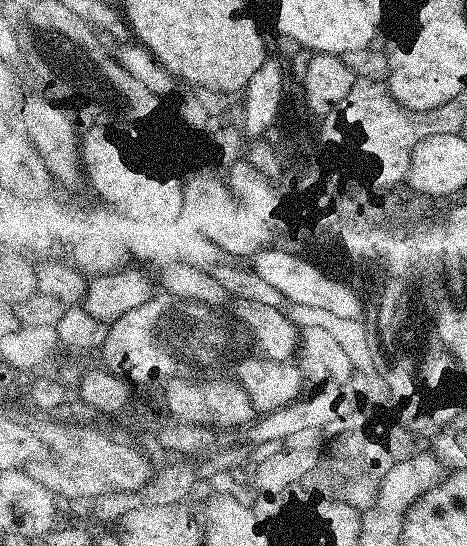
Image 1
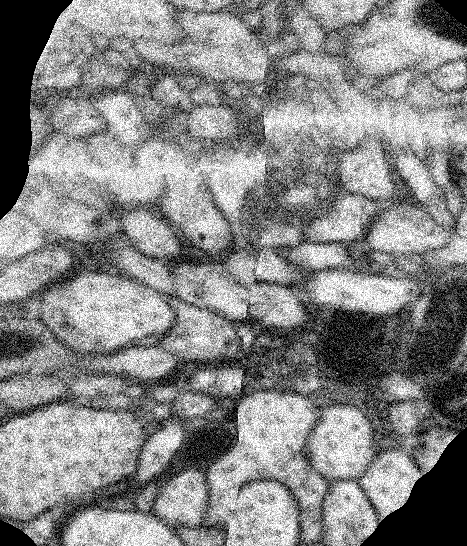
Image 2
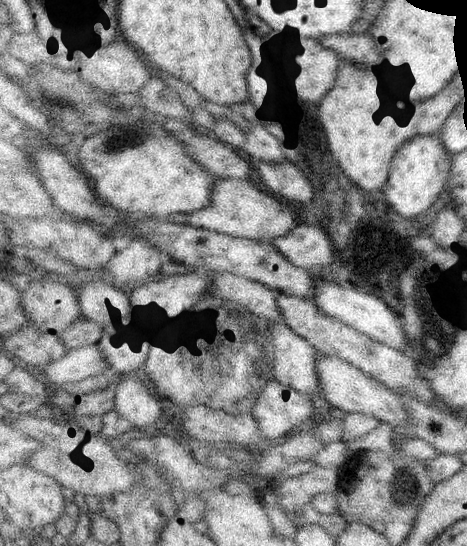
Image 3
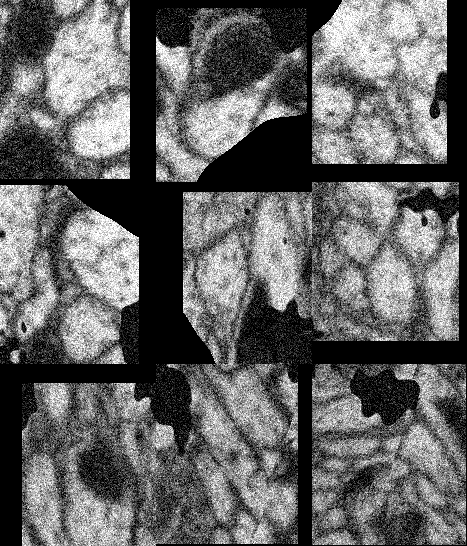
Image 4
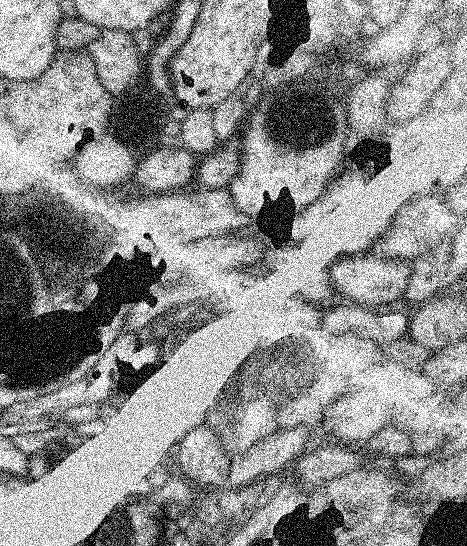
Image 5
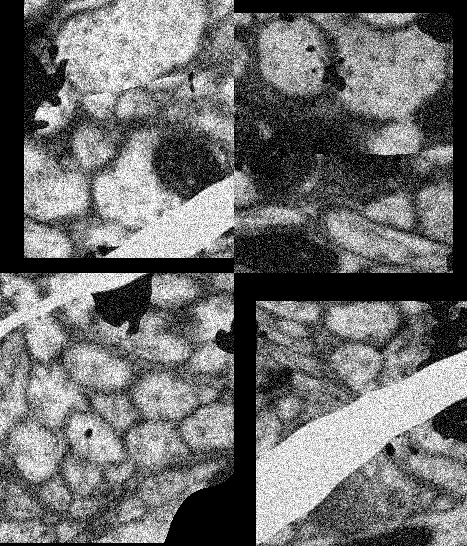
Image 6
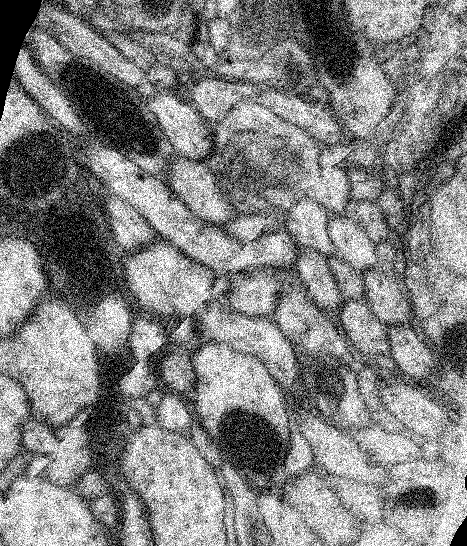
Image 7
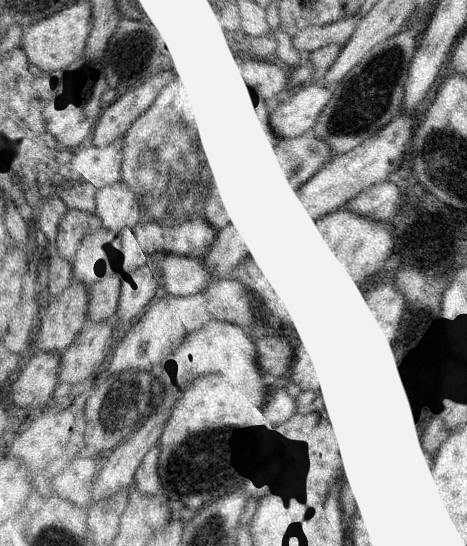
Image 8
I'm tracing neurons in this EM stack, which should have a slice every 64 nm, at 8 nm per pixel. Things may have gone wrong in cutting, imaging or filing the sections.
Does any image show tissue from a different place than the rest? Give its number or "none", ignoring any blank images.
none

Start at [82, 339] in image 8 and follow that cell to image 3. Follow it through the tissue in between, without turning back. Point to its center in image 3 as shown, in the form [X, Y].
[52, 309]

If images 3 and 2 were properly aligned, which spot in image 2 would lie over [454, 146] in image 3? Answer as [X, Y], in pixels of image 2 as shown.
[354, 489]

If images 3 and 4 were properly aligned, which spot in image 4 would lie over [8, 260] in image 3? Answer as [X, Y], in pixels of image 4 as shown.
[365, 87]

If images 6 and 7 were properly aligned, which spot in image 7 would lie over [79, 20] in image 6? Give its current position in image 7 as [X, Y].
[145, 473]

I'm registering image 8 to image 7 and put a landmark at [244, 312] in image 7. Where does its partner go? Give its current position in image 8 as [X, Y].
[181, 294]

